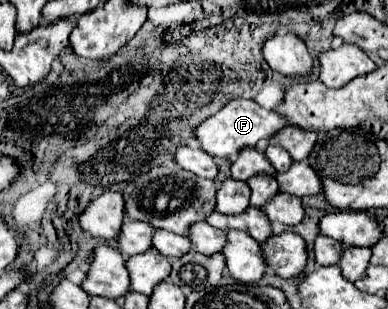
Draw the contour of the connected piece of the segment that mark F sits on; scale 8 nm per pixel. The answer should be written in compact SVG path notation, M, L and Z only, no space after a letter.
M237 98L237 100L231 100L231 104L227 104L223 108L223 112L217 112L215 116L207 118L195 130L195 134L197 134L197 140L201 142L203 150L209 152L211 156L217 156L217 158L233 156L235 158L243 148L255 148L259 140L269 140L271 136L275 136L275 132L279 132L287 124L289 124L289 120L283 118L281 114L277 114L273 110L265 110L259 104L255 104L253 100Z

